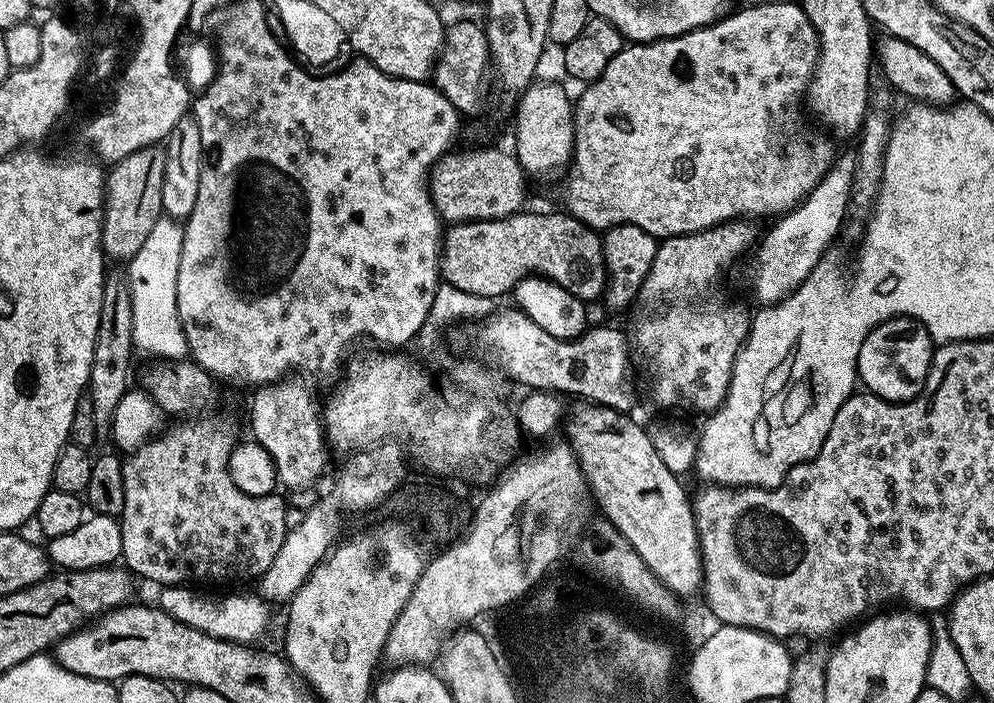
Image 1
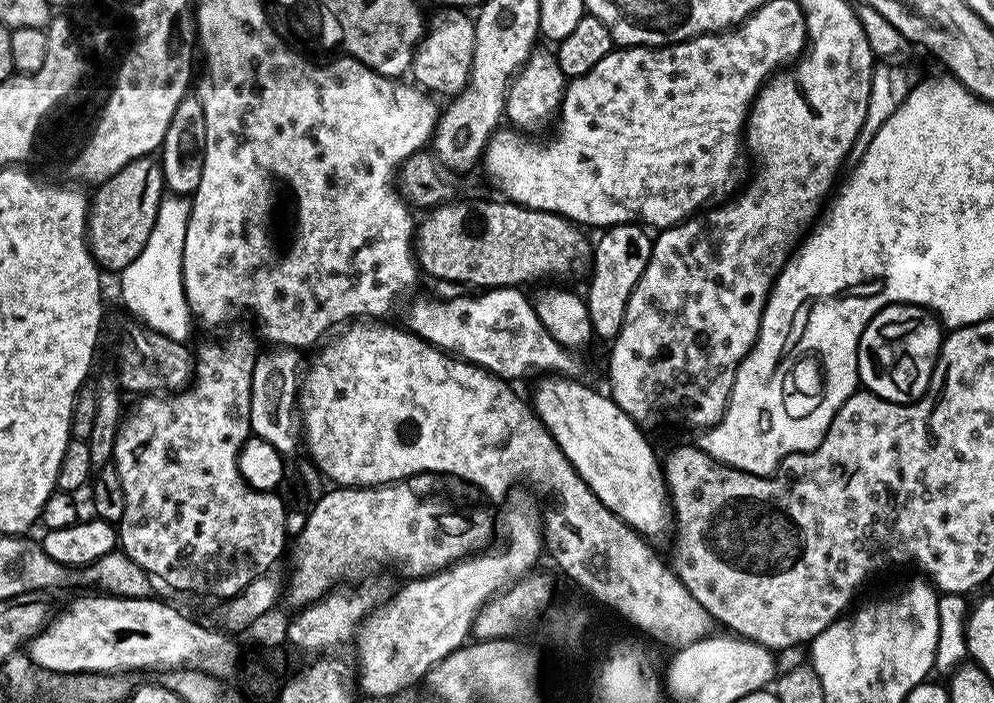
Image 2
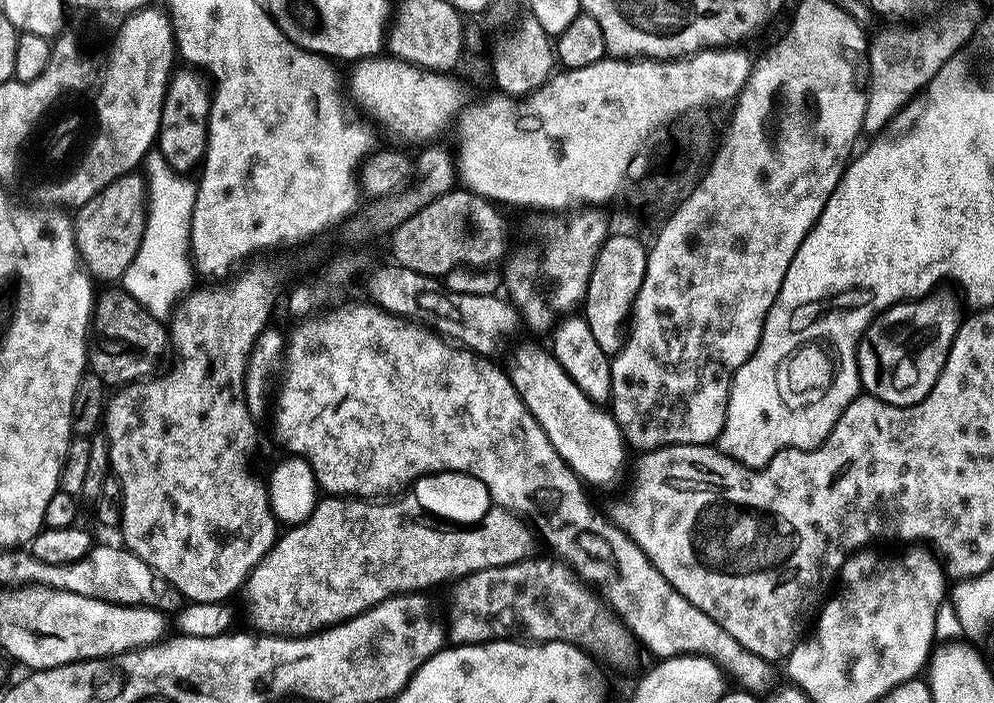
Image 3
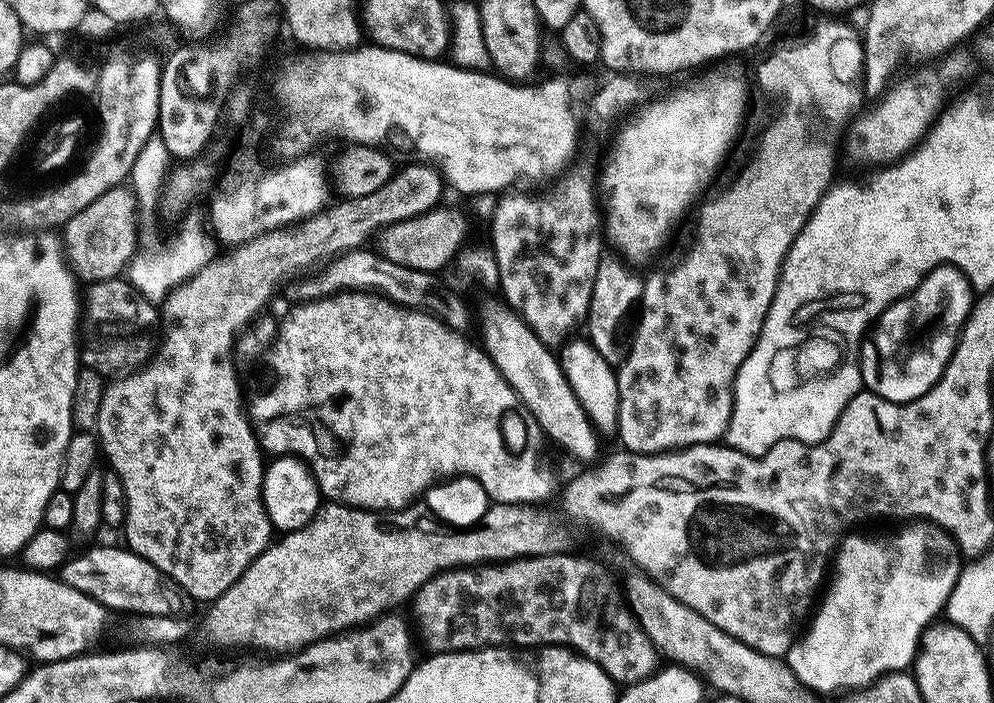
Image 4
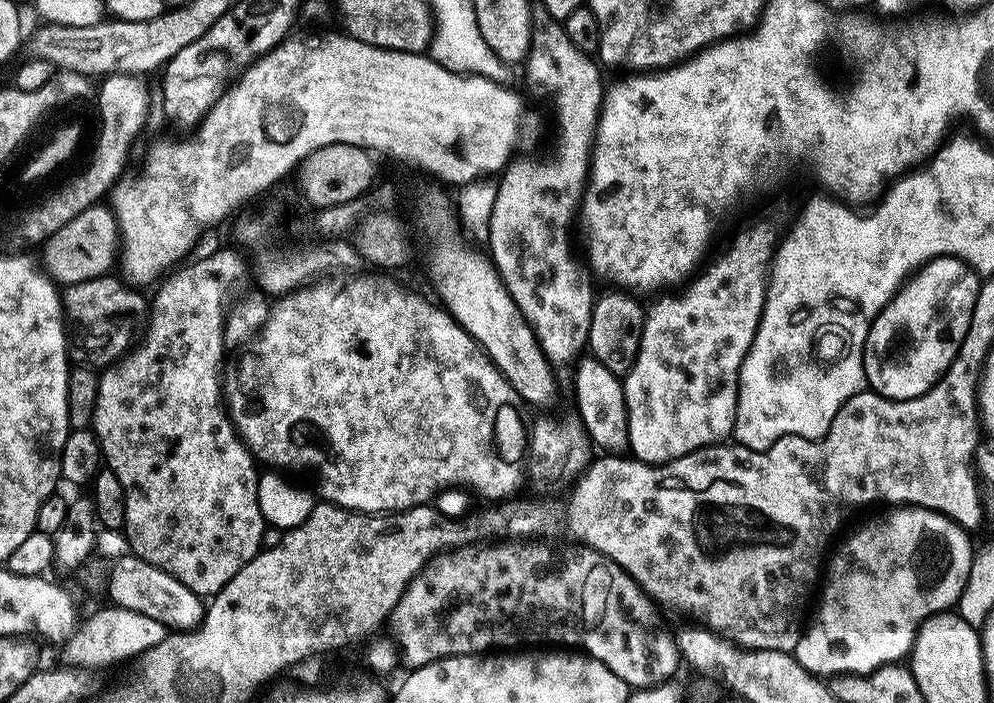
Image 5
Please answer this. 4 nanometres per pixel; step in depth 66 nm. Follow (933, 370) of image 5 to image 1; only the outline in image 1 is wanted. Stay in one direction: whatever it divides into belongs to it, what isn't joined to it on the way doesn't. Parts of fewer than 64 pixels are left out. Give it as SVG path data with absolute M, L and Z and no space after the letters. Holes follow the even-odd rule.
M911 315L896 316L870 329L866 342L856 359L858 380L867 391L883 400L912 400L922 390L932 364L932 336L923 324Z

